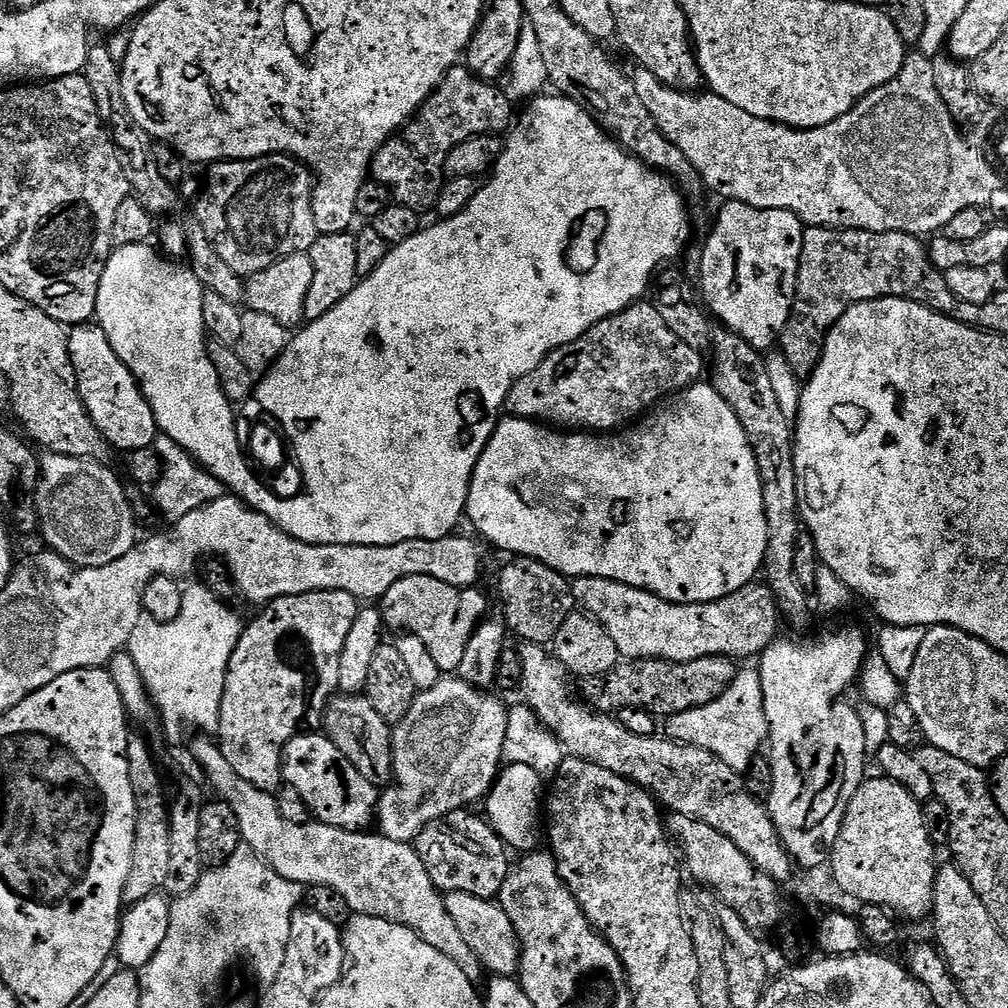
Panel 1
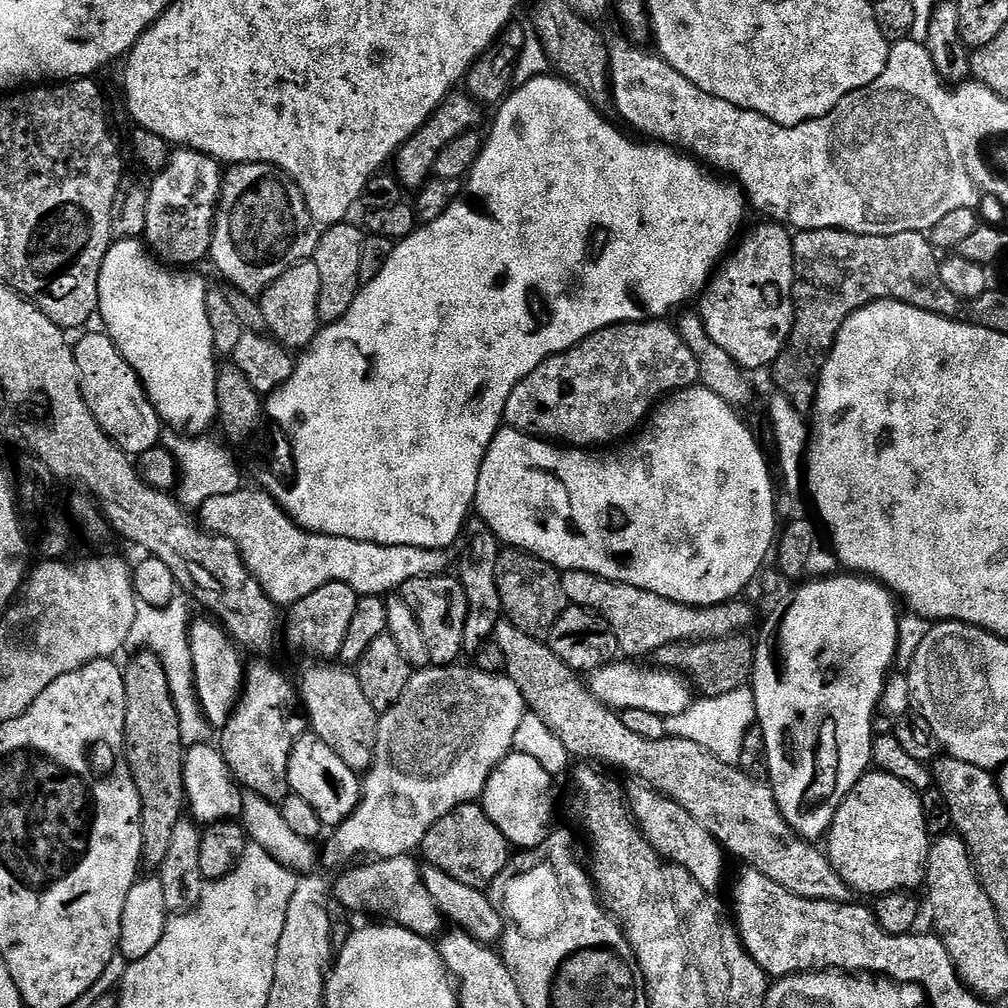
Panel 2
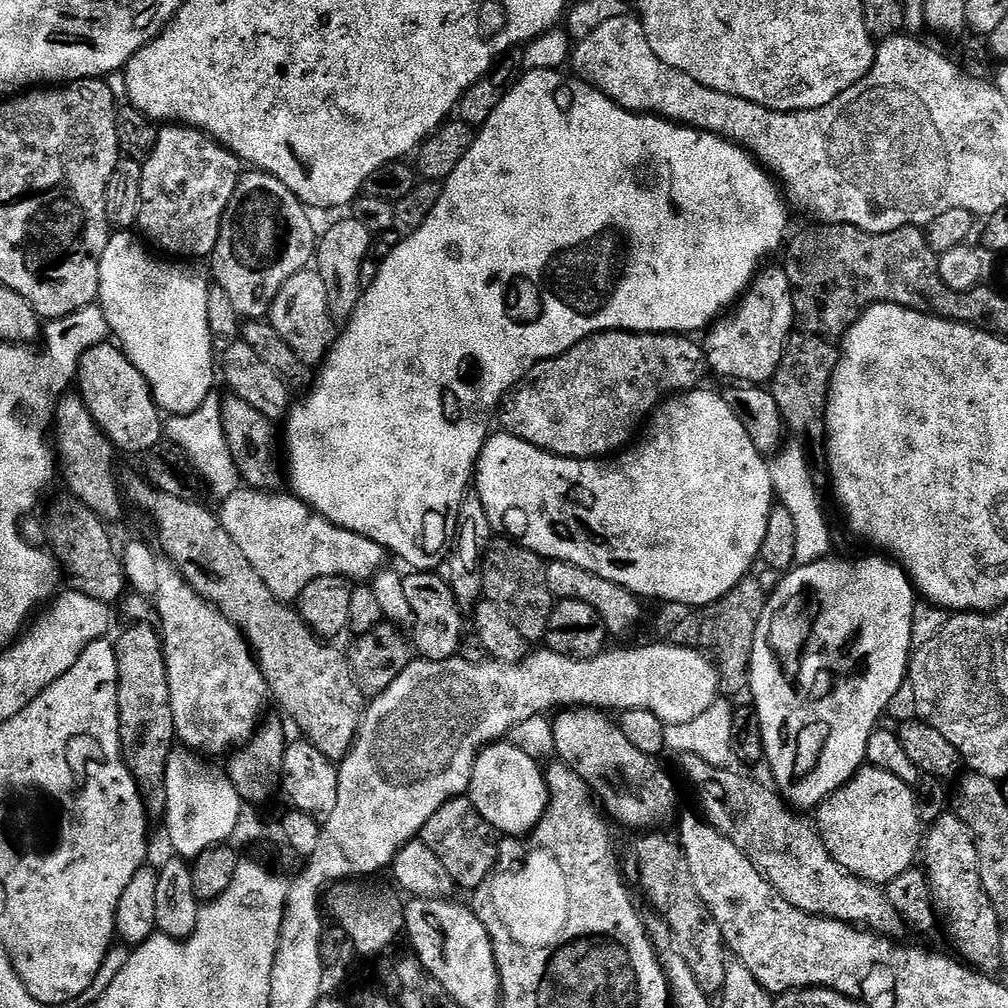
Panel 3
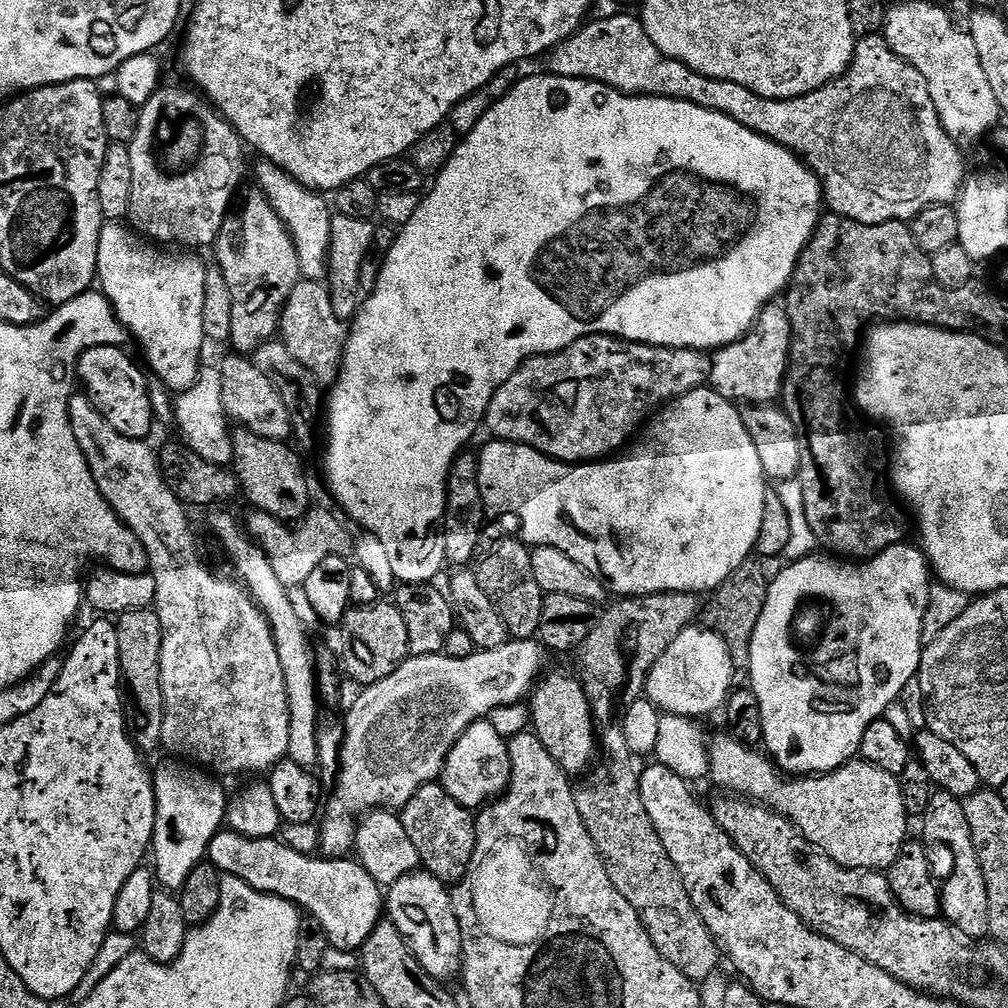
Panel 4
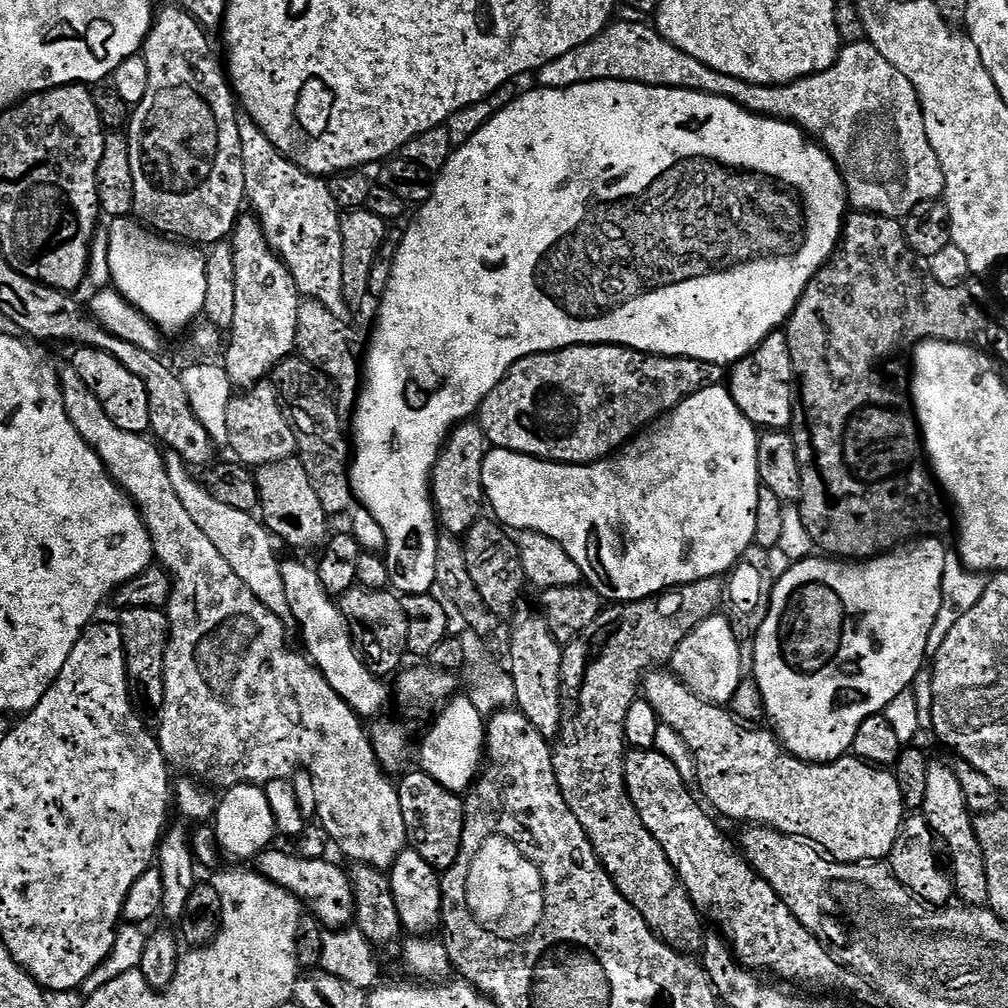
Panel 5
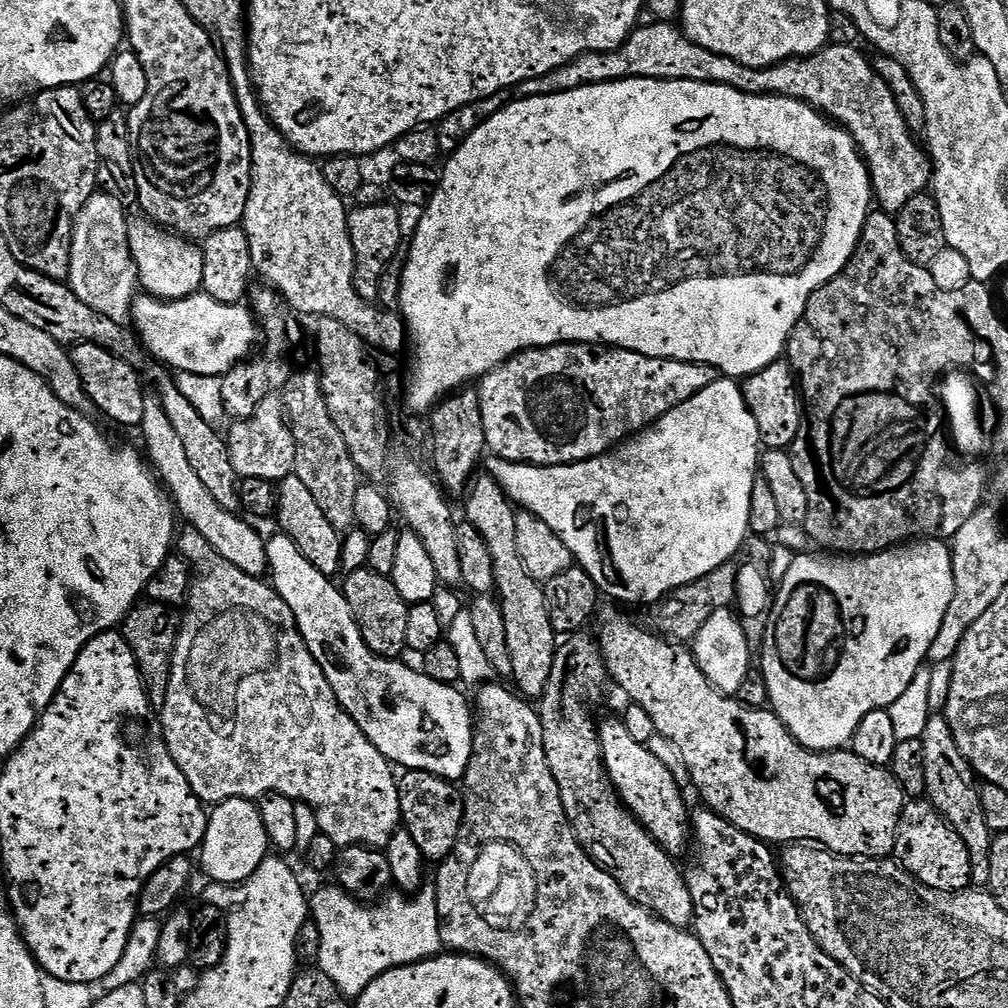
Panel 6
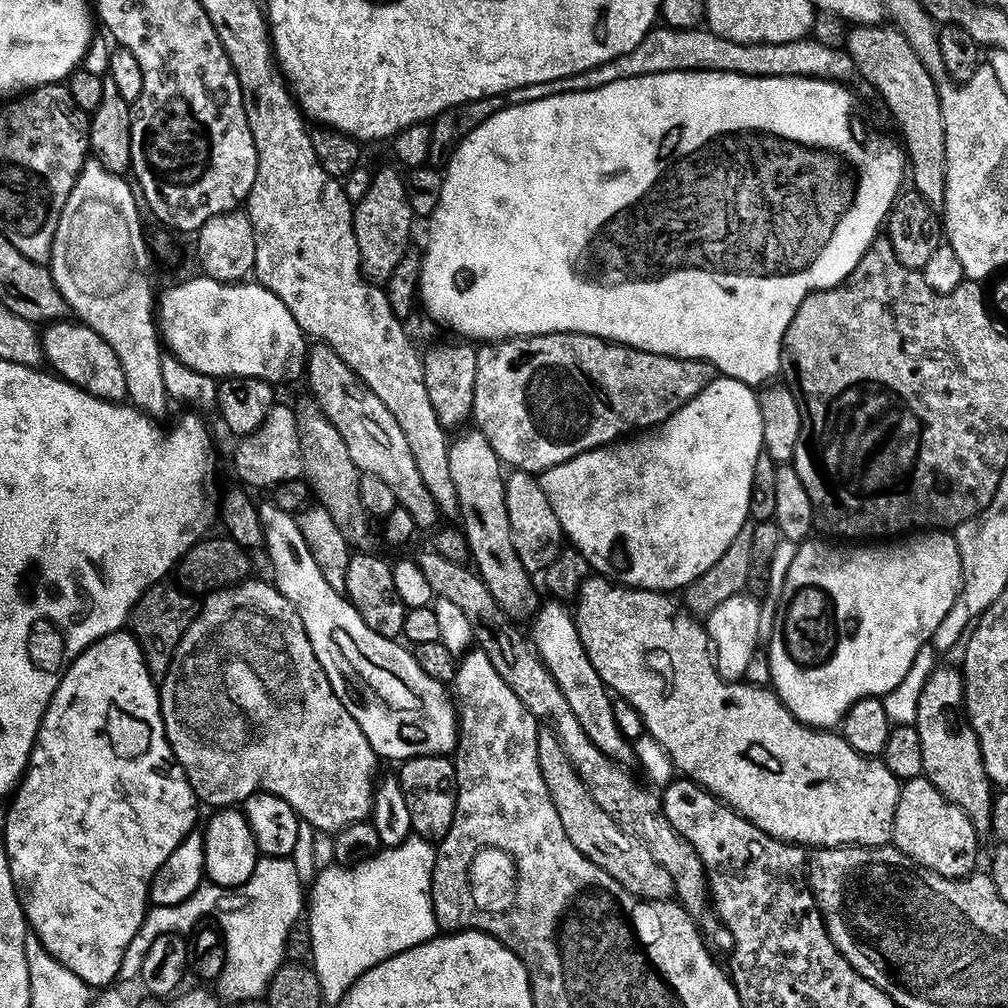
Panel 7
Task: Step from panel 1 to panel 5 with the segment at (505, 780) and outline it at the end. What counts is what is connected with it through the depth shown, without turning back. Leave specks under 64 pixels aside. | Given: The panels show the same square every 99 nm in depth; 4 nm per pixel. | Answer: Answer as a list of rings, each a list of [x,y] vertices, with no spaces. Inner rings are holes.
[[[464,696],[453,699],[445,708],[448,709],[437,718],[432,733],[429,734],[420,750],[421,764],[419,765],[446,790],[464,794],[476,783],[482,771],[482,761],[486,756],[486,717],[477,710],[472,699]]]

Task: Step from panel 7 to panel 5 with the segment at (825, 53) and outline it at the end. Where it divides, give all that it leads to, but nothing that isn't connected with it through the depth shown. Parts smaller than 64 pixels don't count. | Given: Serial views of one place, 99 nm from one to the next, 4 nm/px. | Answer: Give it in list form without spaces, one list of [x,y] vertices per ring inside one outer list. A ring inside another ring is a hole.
[[[613,22],[590,42],[574,46],[570,54],[562,54],[562,58],[554,58],[554,62],[542,66],[538,79],[541,88],[569,88],[585,84],[588,80],[625,80],[646,86],[685,88],[725,96],[757,116],[774,116],[777,120],[787,120],[804,129],[809,137],[818,138],[822,147],[832,155],[832,161],[844,175],[848,203],[858,212],[905,218],[920,203],[939,201],[944,195],[942,166],[938,162],[934,146],[930,146],[930,138],[926,138],[926,122],[920,109],[920,99],[910,78],[894,70],[894,66],[890,66],[890,62],[878,54],[875,46],[867,42],[844,44],[840,56],[825,72],[796,80],[793,84],[751,84],[730,78],[730,74],[710,70],[710,66],[698,62],[698,58],[690,58],[686,50],[678,50],[678,46],[657,32],[655,27]]]

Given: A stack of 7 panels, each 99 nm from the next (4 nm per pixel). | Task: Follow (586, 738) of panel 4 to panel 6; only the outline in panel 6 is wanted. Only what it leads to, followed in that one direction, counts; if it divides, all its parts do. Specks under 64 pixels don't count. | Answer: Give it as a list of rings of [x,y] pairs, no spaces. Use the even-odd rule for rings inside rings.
[[[487,474],[477,475],[469,483],[464,498],[463,515],[485,540],[493,562],[494,592],[498,597],[502,618],[506,622],[506,646],[510,650],[512,667],[511,683],[521,697],[539,698],[544,695],[548,675],[554,666],[558,633],[553,630],[550,614],[546,610],[546,598],[541,581],[530,578],[530,574],[526,574],[522,566],[522,558],[518,558],[517,509],[500,489],[496,479]]]

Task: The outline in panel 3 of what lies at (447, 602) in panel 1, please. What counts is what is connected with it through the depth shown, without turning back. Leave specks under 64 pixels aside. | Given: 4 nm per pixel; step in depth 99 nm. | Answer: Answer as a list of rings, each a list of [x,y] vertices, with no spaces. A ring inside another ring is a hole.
[[[409,571],[404,576],[406,599],[410,602],[412,623],[410,625],[410,640],[415,651],[426,660],[450,660],[459,653],[460,641],[465,635],[466,620],[462,615],[459,602],[454,598],[452,587],[447,579],[435,571]]]

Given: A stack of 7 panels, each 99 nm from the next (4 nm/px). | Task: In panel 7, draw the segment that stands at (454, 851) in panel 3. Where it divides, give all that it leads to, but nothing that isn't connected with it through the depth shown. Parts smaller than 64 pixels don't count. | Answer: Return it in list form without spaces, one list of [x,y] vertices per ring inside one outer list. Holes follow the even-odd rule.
[[[427,756],[403,761],[399,765],[400,789],[410,810],[412,831],[421,840],[439,842],[450,834],[456,814],[456,765],[451,759]]]

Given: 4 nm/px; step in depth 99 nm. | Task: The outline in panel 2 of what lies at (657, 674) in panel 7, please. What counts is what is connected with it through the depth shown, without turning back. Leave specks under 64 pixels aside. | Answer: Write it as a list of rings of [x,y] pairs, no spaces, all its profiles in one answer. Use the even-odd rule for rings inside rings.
[[[869,770],[854,786],[842,806],[838,806],[826,837],[826,855],[853,893],[865,892],[871,898],[879,898],[888,892],[916,890],[919,884],[921,887],[925,883],[930,837],[920,798],[921,793],[906,786],[906,782],[898,782],[898,778],[890,778],[890,774],[885,772]]]

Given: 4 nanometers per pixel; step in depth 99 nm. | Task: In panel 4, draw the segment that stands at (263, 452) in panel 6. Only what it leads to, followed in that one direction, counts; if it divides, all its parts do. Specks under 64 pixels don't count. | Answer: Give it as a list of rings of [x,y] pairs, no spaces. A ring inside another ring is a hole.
[[[231,355],[218,364],[222,374],[222,406],[229,421],[262,438],[287,441],[294,429],[290,422],[290,410],[286,410],[286,402],[282,402],[282,394],[247,355]]]

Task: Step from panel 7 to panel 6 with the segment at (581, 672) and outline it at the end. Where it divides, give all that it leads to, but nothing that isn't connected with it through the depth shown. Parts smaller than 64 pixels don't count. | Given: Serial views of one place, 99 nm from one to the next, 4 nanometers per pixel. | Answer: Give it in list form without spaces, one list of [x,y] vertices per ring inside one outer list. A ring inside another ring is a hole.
[[[623,719],[599,721],[598,735],[600,738],[600,759],[604,762],[604,770],[607,779],[611,780],[613,787],[624,808],[631,812],[637,822],[661,845],[661,847],[673,858],[680,858],[684,847],[690,844],[690,808],[684,805],[685,793],[674,782],[674,776],[648,748],[647,744],[636,742],[630,738]]]

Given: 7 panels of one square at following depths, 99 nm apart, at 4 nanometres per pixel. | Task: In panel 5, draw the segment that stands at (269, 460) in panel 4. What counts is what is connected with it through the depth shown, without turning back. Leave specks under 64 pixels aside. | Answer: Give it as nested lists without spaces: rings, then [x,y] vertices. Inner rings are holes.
[[[300,459],[263,464],[254,473],[257,490],[260,491],[258,512],[264,527],[273,537],[280,542],[285,540],[292,548],[323,549],[330,536],[330,517],[326,510],[322,510],[322,502],[318,502],[318,494],[310,482],[310,477],[306,475],[306,466],[302,466]]]

